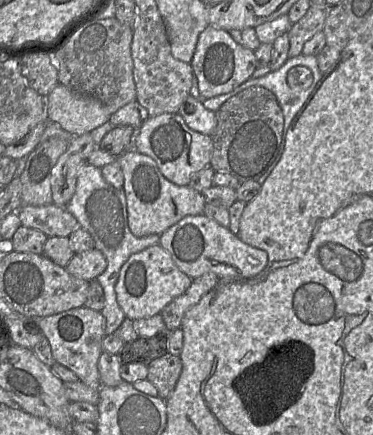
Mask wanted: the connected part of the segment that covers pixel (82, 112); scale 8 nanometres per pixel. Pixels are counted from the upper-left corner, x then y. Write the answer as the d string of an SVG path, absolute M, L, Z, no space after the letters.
M61 84L48 95L48 119L73 136L90 133L108 122L111 115L100 100L76 93Z

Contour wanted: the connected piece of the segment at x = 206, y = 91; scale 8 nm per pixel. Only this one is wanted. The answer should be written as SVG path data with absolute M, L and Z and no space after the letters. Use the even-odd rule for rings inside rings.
M209 25L199 35L191 66L198 81L200 95L209 99L227 94L252 78L258 61L254 51L238 44L228 31Z

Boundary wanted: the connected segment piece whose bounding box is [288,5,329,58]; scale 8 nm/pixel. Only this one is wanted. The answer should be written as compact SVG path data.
M311 5L306 14L292 25L288 32L289 58L302 54L304 44L324 29L328 11L320 6Z

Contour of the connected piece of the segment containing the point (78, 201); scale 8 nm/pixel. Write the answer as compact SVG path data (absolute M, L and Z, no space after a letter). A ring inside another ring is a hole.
M88 162L82 164L78 169L76 190L66 209L89 232L94 240L95 248L100 250L107 260L105 271L96 280L104 291L105 306L101 314L106 319L105 333L110 335L120 327L126 318L117 302L115 291L120 269L132 254L141 252L149 246L159 244L160 235L136 237L132 234L128 226L125 192L123 189L116 189L107 183L102 176L101 168L90 165Z

